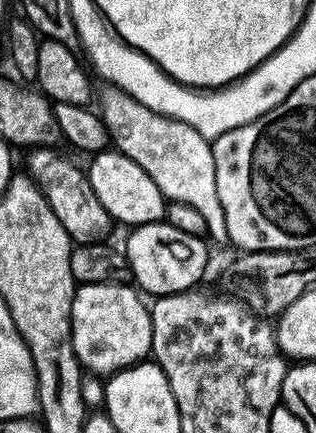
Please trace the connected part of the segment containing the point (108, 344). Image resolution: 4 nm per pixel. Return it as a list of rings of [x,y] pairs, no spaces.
[[[117,281],[76,288],[71,312],[73,351],[86,372],[110,375],[148,360],[153,327],[148,302],[142,299],[138,288]]]

